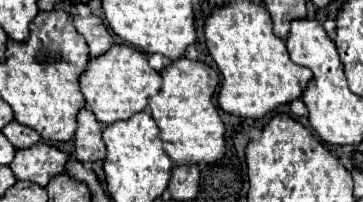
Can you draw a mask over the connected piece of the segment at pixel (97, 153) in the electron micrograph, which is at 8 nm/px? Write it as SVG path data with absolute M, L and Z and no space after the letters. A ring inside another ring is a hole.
M82 109L78 113L78 131L74 135L74 143L76 143L74 157L80 163L94 163L106 157L106 145L102 141L102 125L88 109Z

